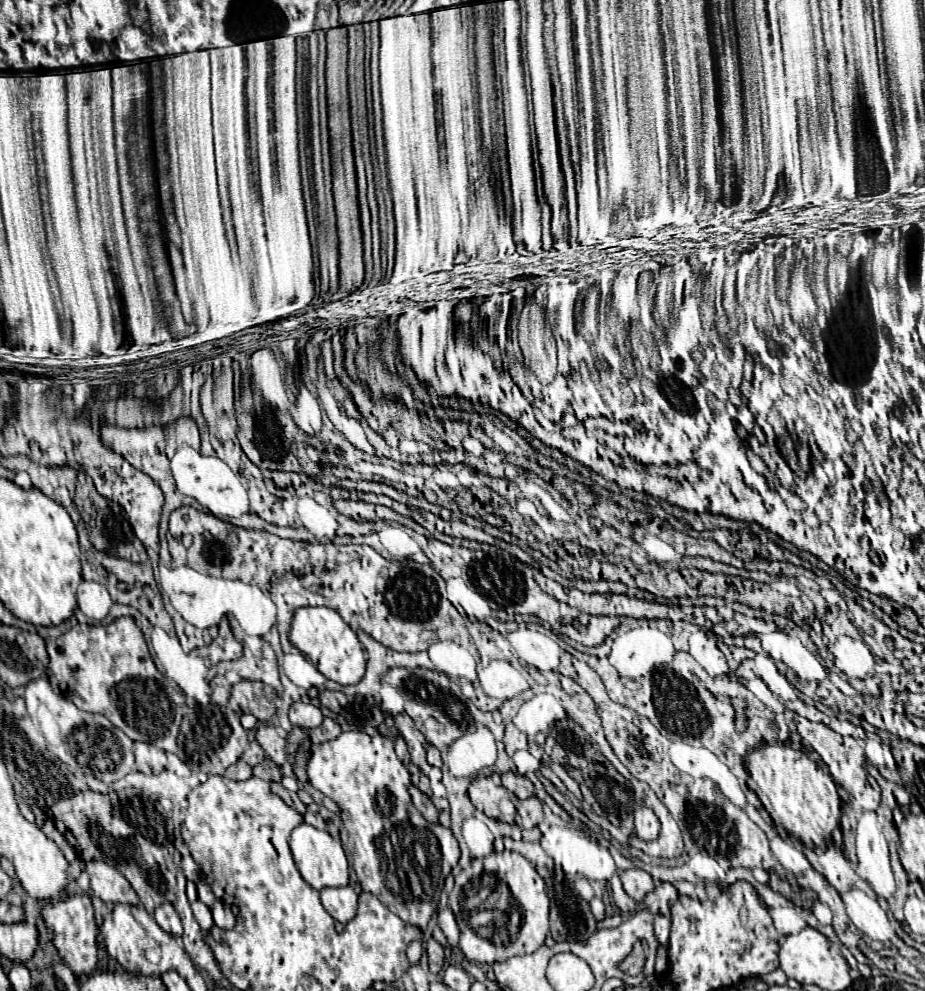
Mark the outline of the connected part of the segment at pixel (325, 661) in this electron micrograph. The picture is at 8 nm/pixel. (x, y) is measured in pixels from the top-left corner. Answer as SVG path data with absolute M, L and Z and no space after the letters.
M303 607L295 611L291 625L291 643L311 659L311 663L339 685L355 685L365 675L365 651L357 633L343 621L343 617L329 607Z

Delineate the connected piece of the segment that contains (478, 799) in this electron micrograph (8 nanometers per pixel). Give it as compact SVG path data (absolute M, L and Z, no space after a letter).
M475 777L469 785L469 799L487 817L515 823L515 805L511 801L511 793L501 785L495 785L491 777Z

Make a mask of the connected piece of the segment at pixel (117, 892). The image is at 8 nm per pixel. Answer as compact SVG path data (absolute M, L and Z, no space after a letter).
M89 861L87 873L91 877L93 893L105 903L127 903L127 905L139 903L139 897L129 885L129 881L105 861Z

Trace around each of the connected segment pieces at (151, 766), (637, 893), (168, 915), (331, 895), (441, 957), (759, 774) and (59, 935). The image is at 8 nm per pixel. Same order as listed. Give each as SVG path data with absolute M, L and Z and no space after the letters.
M135 743L135 745L133 745L133 753L135 753L137 769L139 769L141 773L153 775L153 773L159 773L159 771L165 769L165 763L167 763L165 751L155 749L155 745Z
M625 869L619 873L619 877L625 893L635 901L643 901L643 897L653 889L653 881L647 877L647 873L643 873L643 869Z
M163 903L155 909L155 921L159 923L159 927L175 937L179 937L183 933L183 927L181 927L181 921L179 921L179 915L177 911L173 909L171 903Z
M351 887L321 889L321 903L327 913L343 925L349 923L357 913L357 893Z
M429 939L427 943L427 955L429 955L429 971L433 975L437 975L445 963L445 953L443 953L443 947L435 941L435 939Z
M761 745L747 755L747 769L755 781L755 793L763 807L791 837L805 845L825 845L831 833L839 827L841 799L831 775L823 771L803 751L795 751L789 745Z
M90 894L65 897L63 901L51 901L43 909L43 919L53 933L53 943L63 957L63 963L79 975L89 975L97 969L97 947L95 947L95 919Z

